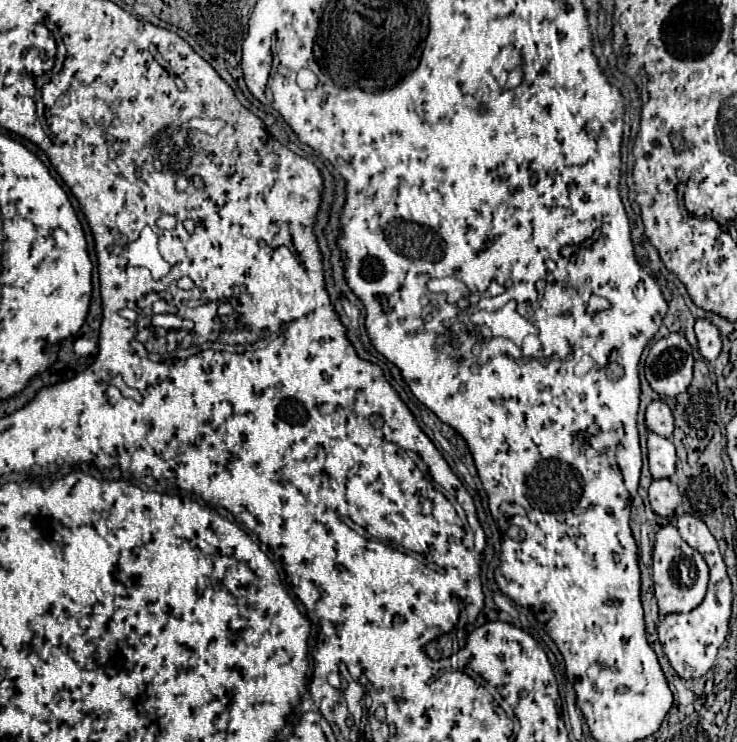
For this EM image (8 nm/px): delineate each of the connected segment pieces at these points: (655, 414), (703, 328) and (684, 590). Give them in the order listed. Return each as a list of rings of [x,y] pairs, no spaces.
[[[655,400],[655,402],[651,402],[647,406],[645,420],[647,420],[647,428],[651,432],[657,432],[657,434],[661,434],[665,438],[671,438],[673,428],[675,428],[673,410],[663,400]]]
[[[701,318],[695,322],[695,334],[697,334],[697,342],[699,342],[699,352],[703,354],[705,360],[713,362],[721,352],[719,328],[711,320]]]
[[[673,524],[663,526],[655,536],[653,546],[653,582],[655,582],[655,598],[659,602],[661,614],[673,614],[673,612],[691,612],[697,608],[705,594],[709,584],[709,568],[705,558],[693,550],[681,536],[679,530]]]

